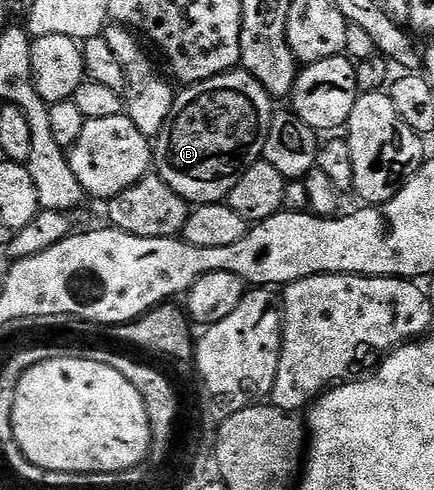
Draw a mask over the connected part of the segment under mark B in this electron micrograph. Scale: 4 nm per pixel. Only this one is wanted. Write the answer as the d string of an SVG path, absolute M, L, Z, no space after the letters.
M225 71L211 79L189 84L174 96L174 112L152 143L152 167L164 182L190 205L220 203L230 198L230 190L253 163L262 159L270 122L276 114L268 92L246 71Z

